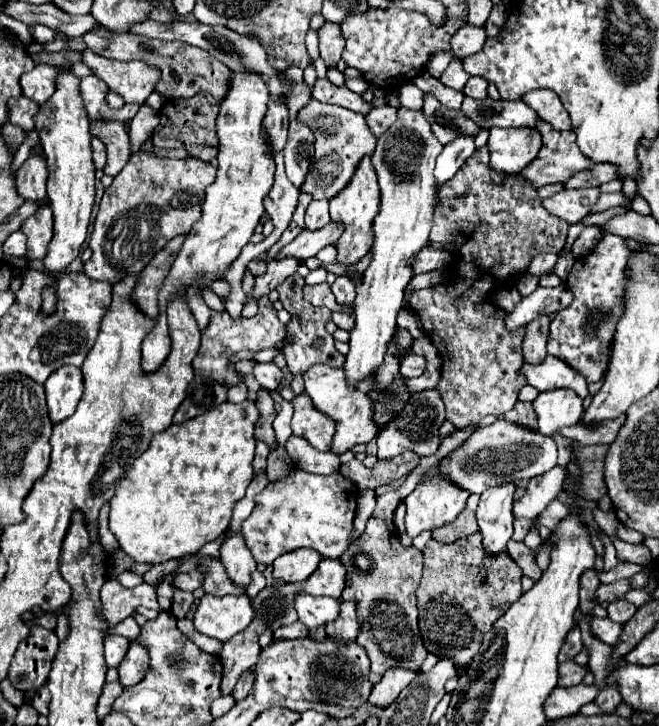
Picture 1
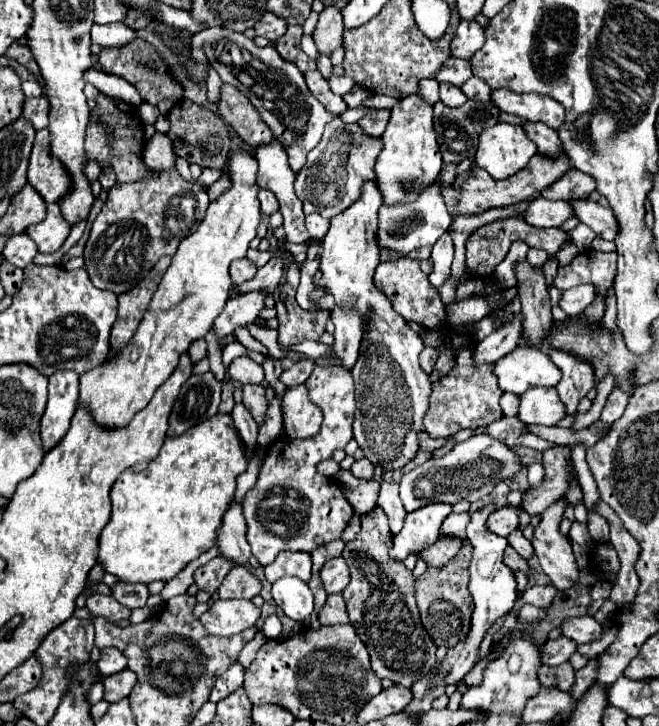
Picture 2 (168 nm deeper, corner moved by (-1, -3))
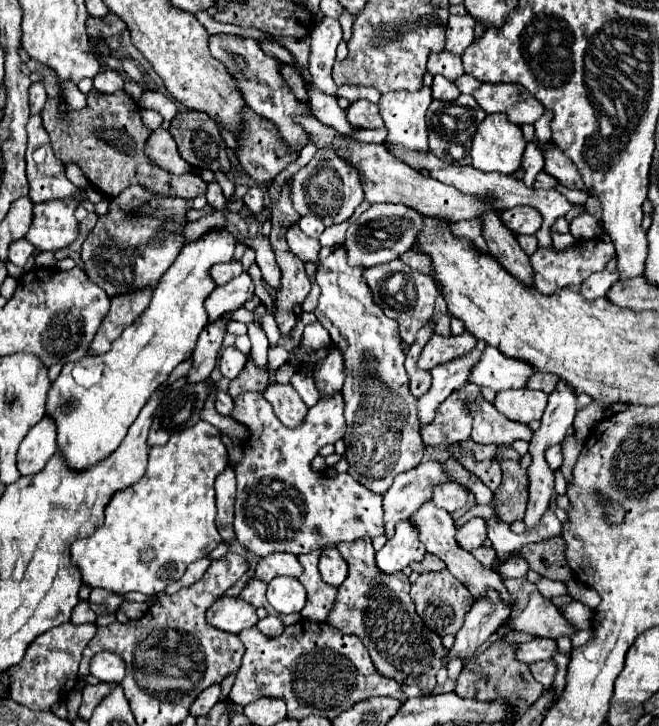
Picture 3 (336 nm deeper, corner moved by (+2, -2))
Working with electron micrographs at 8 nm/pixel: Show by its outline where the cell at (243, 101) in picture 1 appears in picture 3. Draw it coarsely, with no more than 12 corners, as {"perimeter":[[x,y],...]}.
{"perimeter":[[229,231],[183,245],[149,307],[85,389],[65,365],[47,397],[67,463],[125,439],[207,325]]}

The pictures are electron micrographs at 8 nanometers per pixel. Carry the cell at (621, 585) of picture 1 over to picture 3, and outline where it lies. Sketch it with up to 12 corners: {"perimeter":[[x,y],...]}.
{"perimeter":[[503,637],[469,661],[454,692],[465,699],[525,697],[543,687]]}

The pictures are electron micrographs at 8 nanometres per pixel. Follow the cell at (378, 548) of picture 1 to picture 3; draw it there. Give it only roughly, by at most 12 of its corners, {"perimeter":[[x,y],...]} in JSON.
{"perimeter":[[371,539],[349,565],[329,625],[357,635],[375,669],[435,689],[441,637],[415,613],[405,573],[383,573]]}

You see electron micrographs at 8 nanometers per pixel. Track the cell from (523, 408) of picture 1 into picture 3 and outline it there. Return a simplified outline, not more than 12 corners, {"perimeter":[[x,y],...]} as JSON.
{"perimeter":[[561,445],[545,449],[551,469],[559,469],[563,463]]}

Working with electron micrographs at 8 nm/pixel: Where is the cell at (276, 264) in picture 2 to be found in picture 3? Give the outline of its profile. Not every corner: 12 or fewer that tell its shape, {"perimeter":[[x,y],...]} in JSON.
{"perimeter":[[249,273],[213,289],[205,301],[209,321],[243,307],[255,295]]}

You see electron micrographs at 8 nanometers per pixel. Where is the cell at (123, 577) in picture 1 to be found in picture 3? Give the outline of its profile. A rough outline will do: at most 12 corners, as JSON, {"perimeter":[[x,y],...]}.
{"perimeter":[[80,600],[71,614],[75,625],[95,623],[88,600]]}

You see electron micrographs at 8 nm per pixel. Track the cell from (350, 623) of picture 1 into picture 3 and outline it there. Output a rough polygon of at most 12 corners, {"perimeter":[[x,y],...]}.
{"perimeter":[[327,547],[299,557],[307,589],[301,617],[323,623],[337,601],[337,589],[321,581],[319,557]]}

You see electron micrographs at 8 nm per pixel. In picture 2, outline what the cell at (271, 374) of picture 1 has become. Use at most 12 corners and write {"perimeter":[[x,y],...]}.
{"perimeter":[[246,356],[228,374],[240,384],[262,384],[262,366]]}

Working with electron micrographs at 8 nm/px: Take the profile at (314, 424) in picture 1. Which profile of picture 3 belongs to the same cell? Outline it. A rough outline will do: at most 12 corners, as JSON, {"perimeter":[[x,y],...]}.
{"perimeter":[[269,385],[263,397],[277,419],[299,427],[309,407],[293,385]]}

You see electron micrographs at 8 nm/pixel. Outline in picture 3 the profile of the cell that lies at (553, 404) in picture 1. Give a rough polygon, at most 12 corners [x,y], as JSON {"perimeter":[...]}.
{"perimeter":[[533,389],[497,393],[493,405],[513,421],[543,415],[547,393]]}

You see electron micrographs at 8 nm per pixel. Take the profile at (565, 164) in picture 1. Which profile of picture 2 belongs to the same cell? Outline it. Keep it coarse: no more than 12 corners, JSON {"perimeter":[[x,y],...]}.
{"perimeter":[[536,154],[520,174],[494,180],[476,164],[460,190],[440,184],[452,216],[506,208],[542,192],[568,168]]}

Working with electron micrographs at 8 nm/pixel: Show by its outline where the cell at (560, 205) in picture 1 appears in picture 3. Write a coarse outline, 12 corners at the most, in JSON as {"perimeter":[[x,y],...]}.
{"perimeter":[[529,205],[501,215],[513,233],[537,233],[543,217]]}

